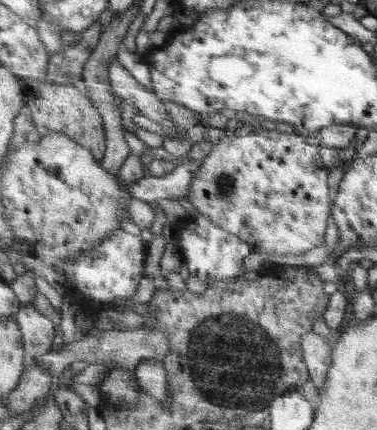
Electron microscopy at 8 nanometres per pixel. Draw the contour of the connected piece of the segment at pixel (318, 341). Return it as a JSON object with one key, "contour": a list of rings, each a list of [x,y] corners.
{"contour":[[[311,331],[303,337],[303,354],[304,362],[311,373],[311,381],[319,391],[321,387],[324,387],[329,368],[332,366],[332,348],[327,338]]]}

